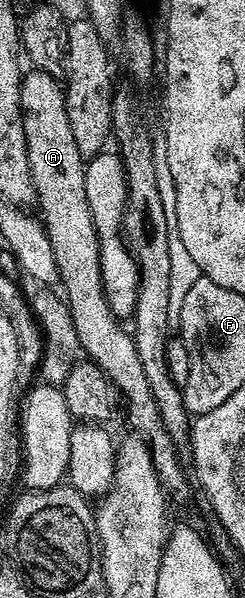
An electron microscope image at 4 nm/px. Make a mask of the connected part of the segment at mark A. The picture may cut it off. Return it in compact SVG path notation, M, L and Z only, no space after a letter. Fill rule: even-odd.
M32 68L25 73L22 84L22 124L26 128L26 152L30 156L30 176L34 180L36 202L40 206L44 230L48 233L50 244L54 248L56 260L55 271L60 274L60 282L64 285L70 316L74 320L74 328L78 328L78 340L81 351L106 375L113 387L124 397L128 405L128 422L135 433L148 444L152 454L154 468L158 472L158 480L165 491L185 489L186 470L180 465L180 453L170 440L166 428L162 424L162 416L158 416L158 404L154 404L154 396L150 392L150 384L146 384L146 376L142 373L142 360L138 356L138 348L134 344L131 333L122 327L121 319L114 311L104 295L102 284L102 264L100 263L100 238L96 235L94 220L90 212L90 200L86 200L86 176L84 167L86 159L78 152L78 144L74 144L74 135L70 129L70 116L66 116L66 100L64 86L55 74Z

